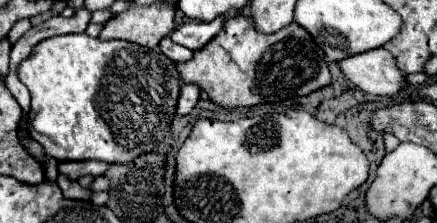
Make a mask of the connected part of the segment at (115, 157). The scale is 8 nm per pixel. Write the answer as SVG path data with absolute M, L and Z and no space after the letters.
M76 33L76 35L60 35L60 37L50 37L40 41L28 59L24 59L18 65L18 79L28 87L30 97L32 97L32 111L30 111L30 123L28 123L28 131L32 135L32 139L36 139L50 157L54 157L56 161L86 161L86 159L96 159L96 161L106 161L106 163L130 163L132 159L136 159L142 153L148 153L154 149L154 145L164 139L172 119L176 119L176 103L178 103L178 95L180 95L180 81L174 69L174 63L162 55L162 51L156 49L146 49L128 41L102 41L96 37L90 37L86 33Z

